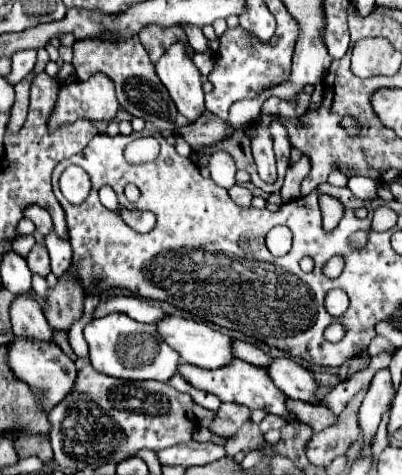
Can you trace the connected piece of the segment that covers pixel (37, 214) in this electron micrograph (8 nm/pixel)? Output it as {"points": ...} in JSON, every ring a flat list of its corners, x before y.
{"points":[[32,205,32,207,28,207,28,209,24,211,24,217,30,219,30,221,34,221,36,229,38,229,42,235,50,235,50,231,52,231,52,217,50,217,50,213,48,213,46,209,42,209,42,207,38,207,38,205]]}

